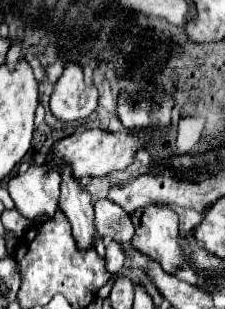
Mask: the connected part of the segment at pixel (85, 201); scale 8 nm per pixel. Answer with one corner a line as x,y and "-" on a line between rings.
61,167
61,197
59,197
59,207
65,211
71,227
73,227
73,237
77,241
79,249
93,247
93,237
95,237
95,225
93,225
93,205
91,205
91,195
79,185
77,179
73,179
69,167

